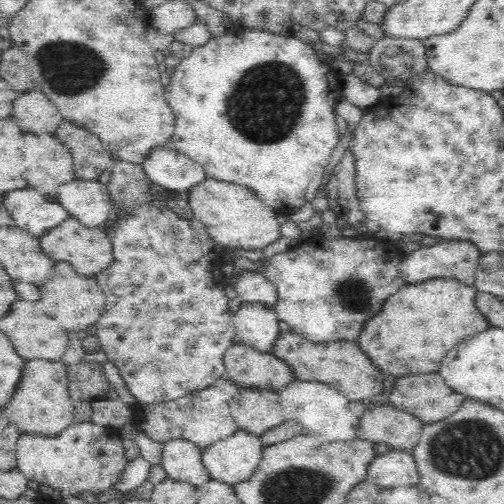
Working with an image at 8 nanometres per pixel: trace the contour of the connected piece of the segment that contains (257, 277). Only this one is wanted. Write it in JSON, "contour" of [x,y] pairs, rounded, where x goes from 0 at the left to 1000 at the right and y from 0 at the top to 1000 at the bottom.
{"contour":[[[482,540],[458,563],[480,599],[516,599],[540,613],[552,595],[550,571],[524,540]]]}

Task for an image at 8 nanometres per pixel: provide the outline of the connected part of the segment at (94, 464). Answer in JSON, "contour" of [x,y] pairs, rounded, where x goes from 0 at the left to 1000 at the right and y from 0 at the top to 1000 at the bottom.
{"contour":[[[181,833],[137,843],[113,863],[73,863],[46,857],[32,885],[34,929],[54,952],[91,960],[155,986],[167,976],[210,978],[254,915],[238,865],[216,847],[198,847]]]}

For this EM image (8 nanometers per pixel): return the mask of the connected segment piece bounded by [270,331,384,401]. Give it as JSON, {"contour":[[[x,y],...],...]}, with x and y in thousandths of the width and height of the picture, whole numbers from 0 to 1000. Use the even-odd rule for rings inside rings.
{"contour":[[[569,657],[567,663],[552,667],[536,698],[571,720],[587,752],[649,760],[694,794],[720,796],[754,782],[760,774],[762,742],[730,714],[732,706],[718,698],[708,681],[702,683],[698,677],[623,683],[595,663],[583,663],[583,657]]]}

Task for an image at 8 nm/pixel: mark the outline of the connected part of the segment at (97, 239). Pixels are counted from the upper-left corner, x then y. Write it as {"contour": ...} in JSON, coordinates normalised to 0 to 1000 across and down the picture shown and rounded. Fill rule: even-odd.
{"contour":[[[135,431],[123,444],[75,470],[81,494],[109,518],[139,522],[155,544],[188,548],[222,520],[222,484],[200,450],[175,452],[153,433]]]}

